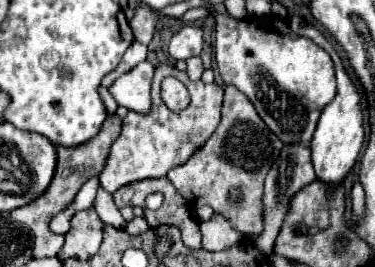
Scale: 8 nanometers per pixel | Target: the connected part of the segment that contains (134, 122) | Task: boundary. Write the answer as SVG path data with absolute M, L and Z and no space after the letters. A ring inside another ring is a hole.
M160 64L156 68L154 82L152 82L152 100L154 100L152 112L148 116L128 112L128 116L122 122L120 138L114 142L108 162L100 174L100 186L110 194L114 194L118 188L126 184L146 180L146 178L162 178L168 174L168 170L186 164L190 156L206 144L206 140L220 124L222 96L224 96L224 90L218 84L204 84L202 80L192 82L188 80L186 72L180 72L174 66ZM166 76L178 76L178 80L190 92L190 104L182 112L168 110L160 98L160 84Z

